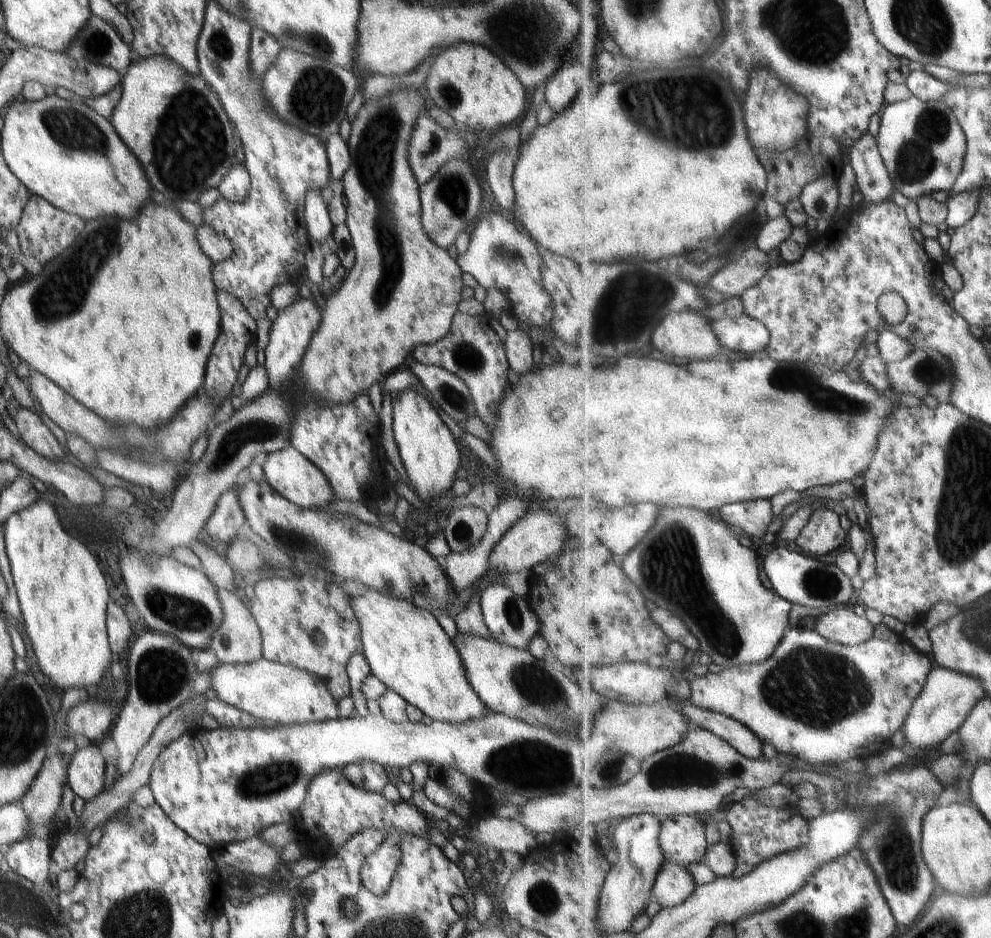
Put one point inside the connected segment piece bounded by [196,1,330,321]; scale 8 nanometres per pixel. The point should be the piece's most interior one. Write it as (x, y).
(267, 229)

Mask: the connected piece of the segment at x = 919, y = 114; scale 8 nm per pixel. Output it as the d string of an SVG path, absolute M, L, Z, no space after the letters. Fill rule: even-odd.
M913 95L910 100L899 103L887 103L882 110L881 128L877 139L886 166L896 183L896 190L902 193L910 201L913 198L925 197L926 195L946 190L951 192L957 185L965 169L965 158L968 150L968 139L957 114L944 100L925 101Z

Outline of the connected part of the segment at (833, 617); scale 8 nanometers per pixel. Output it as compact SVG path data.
M847 606L820 616L816 629L832 642L853 647L872 640L877 627L874 627L860 608L850 610Z

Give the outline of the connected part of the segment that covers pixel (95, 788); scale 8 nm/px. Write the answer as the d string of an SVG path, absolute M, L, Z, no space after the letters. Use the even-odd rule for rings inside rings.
M91 743L86 748L76 750L71 756L66 770L66 781L72 791L86 802L97 798L106 789L105 772L104 756Z

